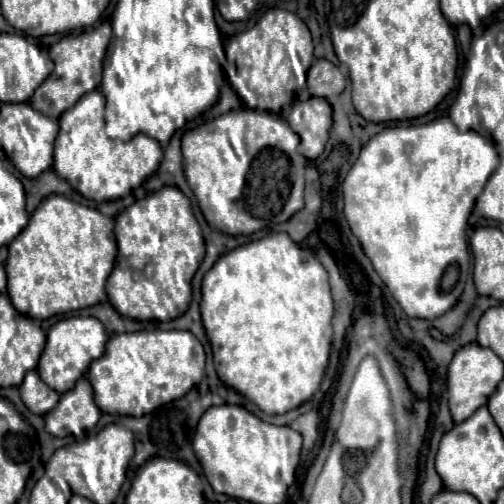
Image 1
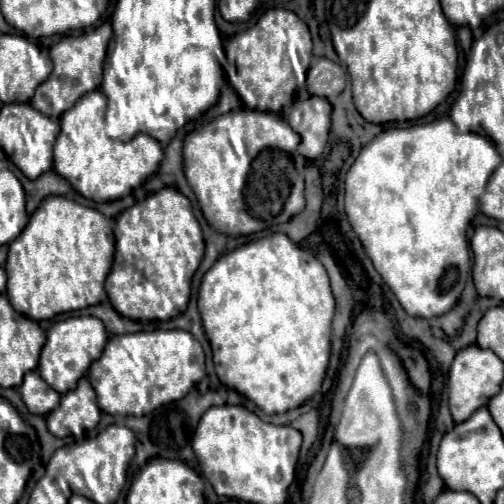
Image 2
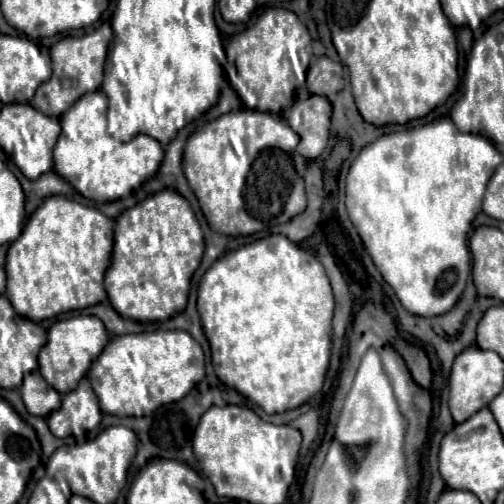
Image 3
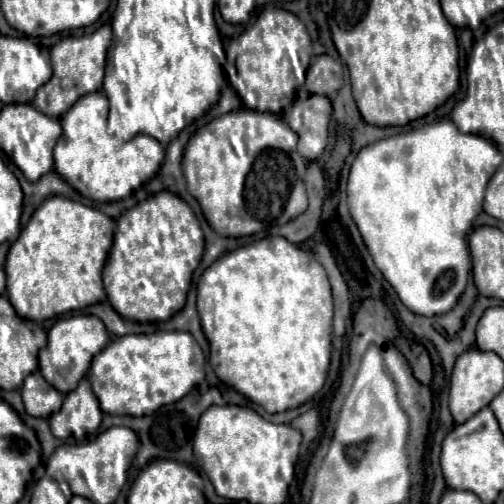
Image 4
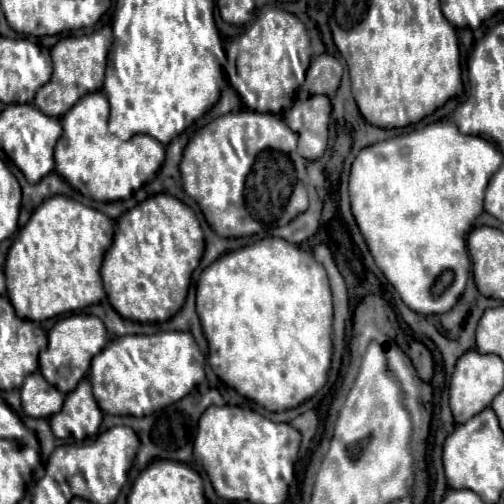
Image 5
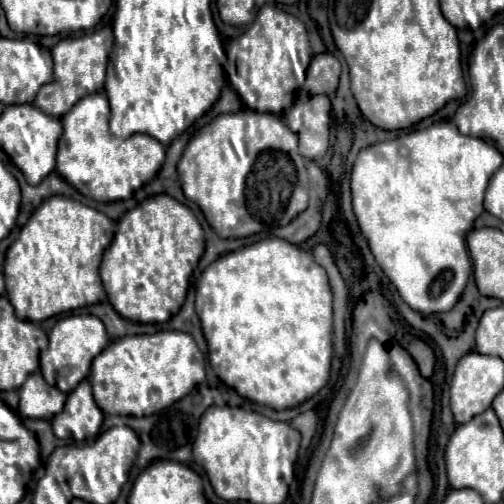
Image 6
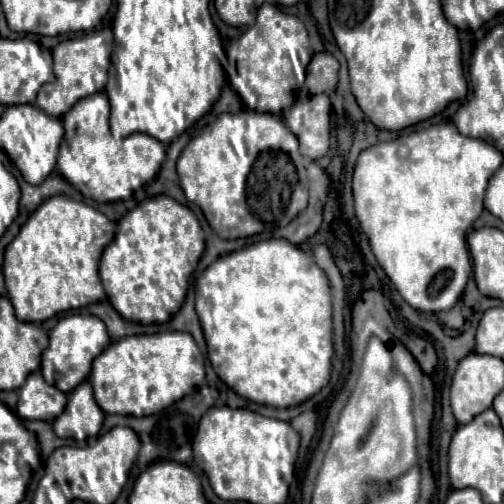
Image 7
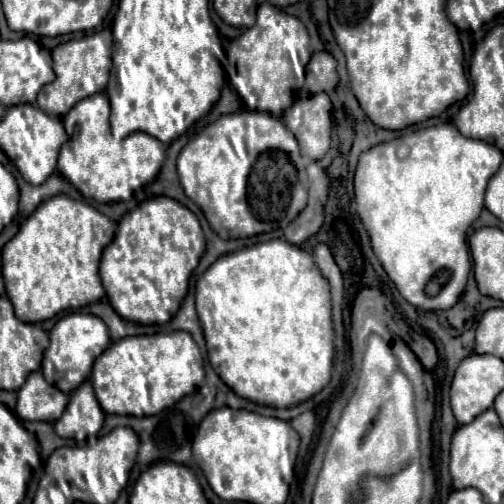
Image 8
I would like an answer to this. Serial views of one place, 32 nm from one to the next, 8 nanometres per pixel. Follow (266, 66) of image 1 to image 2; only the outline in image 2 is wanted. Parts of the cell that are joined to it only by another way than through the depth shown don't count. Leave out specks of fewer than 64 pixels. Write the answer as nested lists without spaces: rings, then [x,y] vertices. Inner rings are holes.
[[[270,8],[260,16],[254,27],[232,36],[228,41],[225,45],[225,73],[243,104],[249,109],[275,113],[288,108],[290,102],[296,99],[298,89],[305,85],[312,58],[313,43],[306,24],[290,10]]]

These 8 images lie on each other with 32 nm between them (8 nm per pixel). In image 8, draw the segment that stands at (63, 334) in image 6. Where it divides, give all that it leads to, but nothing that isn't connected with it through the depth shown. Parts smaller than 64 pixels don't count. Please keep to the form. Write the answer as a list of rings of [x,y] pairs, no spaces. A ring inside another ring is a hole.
[[[84,312],[68,314],[68,316],[60,318],[50,332],[50,346],[44,352],[42,374],[48,380],[48,384],[70,394],[74,388],[78,388],[90,376],[94,360],[108,348],[108,344],[110,344],[108,328],[98,316],[84,314]]]

